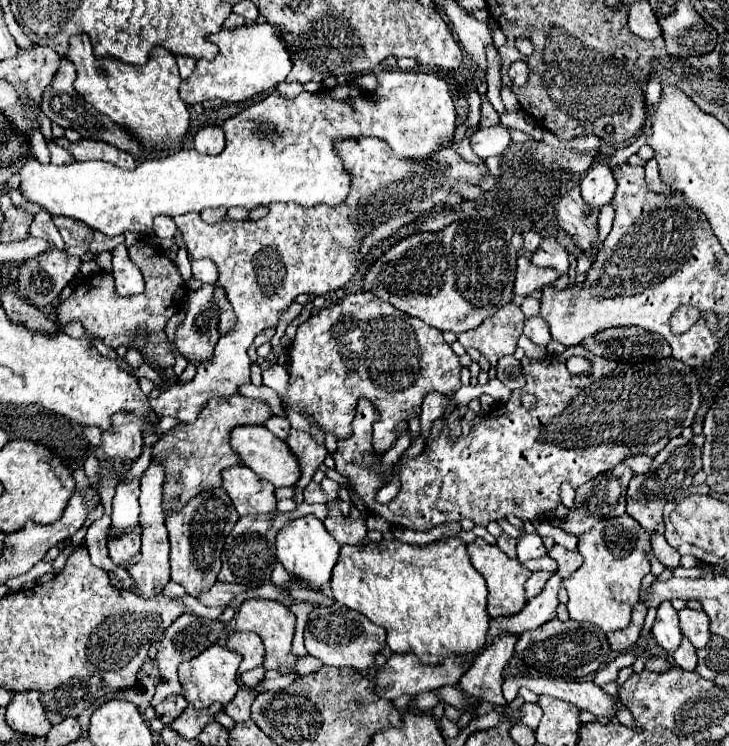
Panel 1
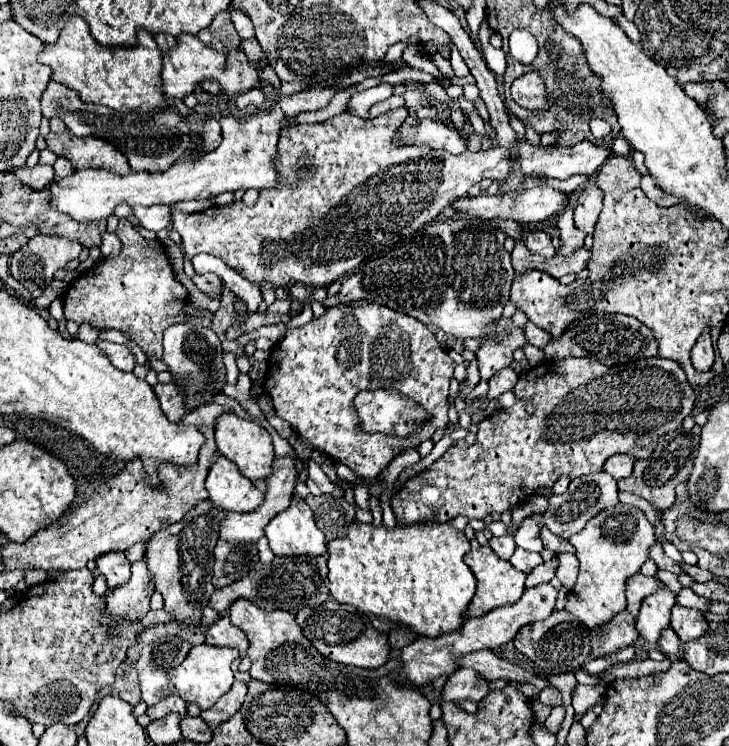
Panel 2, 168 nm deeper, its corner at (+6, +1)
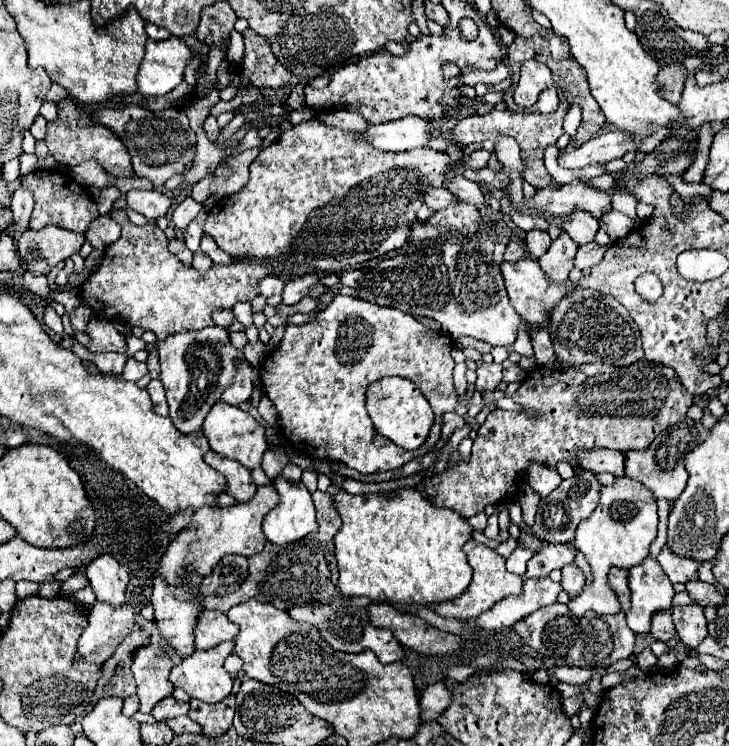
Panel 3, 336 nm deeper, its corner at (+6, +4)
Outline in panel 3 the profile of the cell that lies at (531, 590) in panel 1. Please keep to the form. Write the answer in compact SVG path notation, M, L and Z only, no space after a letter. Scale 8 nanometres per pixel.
M573 543L567 545L543 545L527 563L525 577L543 577L549 575L553 569L563 569L565 565L573 563L577 547Z

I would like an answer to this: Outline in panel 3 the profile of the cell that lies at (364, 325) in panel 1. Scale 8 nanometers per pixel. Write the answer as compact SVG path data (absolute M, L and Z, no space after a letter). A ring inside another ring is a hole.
M335 295L333 303L327 305L317 315L317 319L305 325L285 327L285 335L279 347L273 353L269 353L261 365L261 381L267 397L273 401L279 413L283 435L297 453L303 451L303 455L311 459L339 461L359 473L395 471L403 467L407 461L429 453L431 447L437 445L437 441L441 439L443 415L447 411L453 411L457 405L459 395L453 385L455 361L451 357L451 349L453 349L453 341L445 333L421 325L409 313L403 313L399 309L379 307L375 303L357 297ZM385 375L399 375L411 379L421 389L421 393L425 395L425 399L435 411L435 425L431 427L431 435L415 451L405 451L397 447L393 441L381 437L373 429L372 420L365 411L365 389Z

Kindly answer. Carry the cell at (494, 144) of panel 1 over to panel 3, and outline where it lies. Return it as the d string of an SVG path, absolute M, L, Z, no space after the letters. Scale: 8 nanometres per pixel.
M405 117L401 121L371 125L357 135L381 151L409 151L413 147L423 147L433 139L429 123L421 117Z

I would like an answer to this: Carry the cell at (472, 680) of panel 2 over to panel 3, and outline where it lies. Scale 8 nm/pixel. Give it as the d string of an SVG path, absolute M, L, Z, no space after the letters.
M433 683L419 695L421 705L421 721L433 721L437 719L443 709L447 709L449 701L453 701L451 691L445 687L445 683Z

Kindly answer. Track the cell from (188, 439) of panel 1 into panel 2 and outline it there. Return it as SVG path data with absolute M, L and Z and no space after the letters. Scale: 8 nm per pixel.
M197 426L197 428L205 436L205 444L201 446L197 464L193 464L193 466L177 466L177 464L161 462L159 470L157 470L157 476L159 476L161 484L159 486L151 486L151 484L145 482L145 478L149 474L143 470L143 460L141 458L129 460L125 470L117 478L109 480L107 484L101 486L101 490L97 494L93 494L89 500L81 502L73 510L73 514L69 518L61 516L57 524L51 524L49 528L43 528L43 530L35 532L23 544L9 542L5 546L5 564L9 564L7 570L15 570L15 568L43 568L47 572L49 570L77 570L77 568L83 568L89 560L95 560L97 556L101 556L105 552L127 550L129 546L133 546L137 542L147 542L149 536L153 532L157 532L161 526L169 526L173 522L179 522L193 504L197 504L197 502L207 498L205 478L207 478L207 472L209 472L211 464L219 456L219 450L217 450L217 444L215 444L215 436L213 436L213 426Z

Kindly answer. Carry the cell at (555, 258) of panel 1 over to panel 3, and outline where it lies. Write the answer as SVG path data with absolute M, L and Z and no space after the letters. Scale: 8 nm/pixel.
M531 229L525 237L525 245L527 245L527 251L531 255L531 259L539 259L551 245L551 237L547 231L541 231L541 229Z

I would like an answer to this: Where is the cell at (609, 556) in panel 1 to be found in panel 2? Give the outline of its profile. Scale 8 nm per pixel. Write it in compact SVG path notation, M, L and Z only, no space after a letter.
M617 504L613 508L605 508L605 512L599 512L581 532L573 534L569 542L577 550L581 568L577 584L567 596L565 610L577 616L585 626L597 628L625 610L625 580L637 574L649 558L649 548L655 542L653 526L639 508Z

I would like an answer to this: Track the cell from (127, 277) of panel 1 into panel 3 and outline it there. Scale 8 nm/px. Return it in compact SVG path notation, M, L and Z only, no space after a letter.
M99 215L93 225L89 225L87 229L87 241L97 249L97 251L105 251L113 241L117 241L121 233L121 227L109 217L109 215Z

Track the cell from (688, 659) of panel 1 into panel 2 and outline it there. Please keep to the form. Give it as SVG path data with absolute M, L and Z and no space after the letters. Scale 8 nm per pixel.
M667 628L663 634L661 634L661 640L659 640L659 650L667 656L667 658L679 658L679 648L681 648L681 640L679 636L673 632L673 628Z

